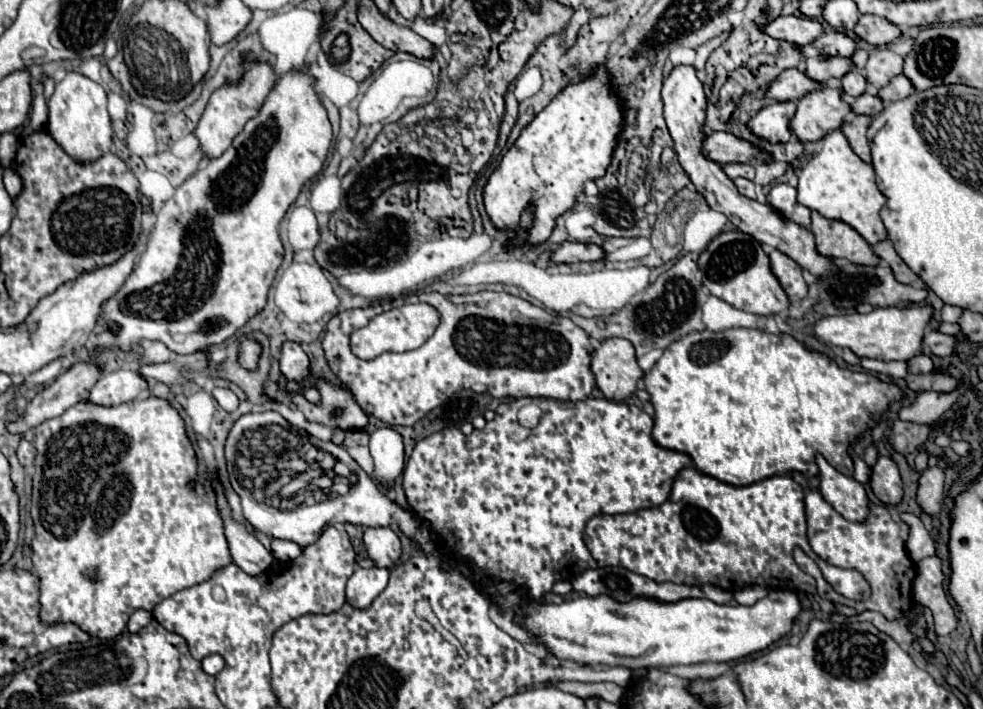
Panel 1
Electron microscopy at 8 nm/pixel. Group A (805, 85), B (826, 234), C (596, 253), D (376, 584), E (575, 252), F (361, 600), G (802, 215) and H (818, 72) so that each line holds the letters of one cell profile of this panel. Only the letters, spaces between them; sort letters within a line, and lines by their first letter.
A
B
C E
D F
G
H

